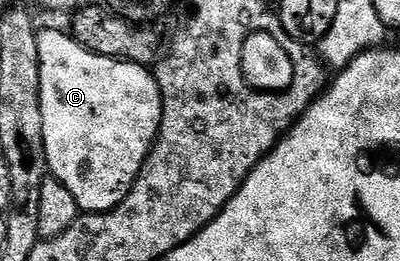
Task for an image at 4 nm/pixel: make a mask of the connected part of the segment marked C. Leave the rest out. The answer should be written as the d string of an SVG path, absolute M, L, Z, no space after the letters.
M39 29L36 40L36 52L40 52L40 116L44 120L46 168L76 196L79 211L103 214L125 200L150 154L162 123L160 88L147 67L93 54L62 30Z

